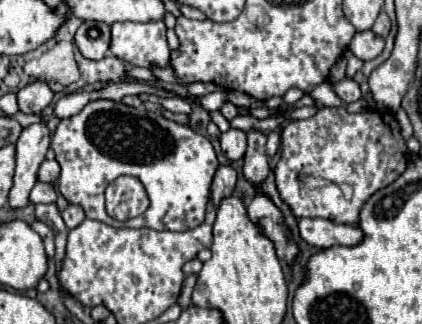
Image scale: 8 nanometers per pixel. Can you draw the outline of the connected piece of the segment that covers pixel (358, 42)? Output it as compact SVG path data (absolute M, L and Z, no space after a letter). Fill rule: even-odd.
M363 30L363 32L357 32L349 44L349 50L361 58L363 62L365 60L373 60L377 54L381 54L383 50L383 38L373 34L371 30Z

